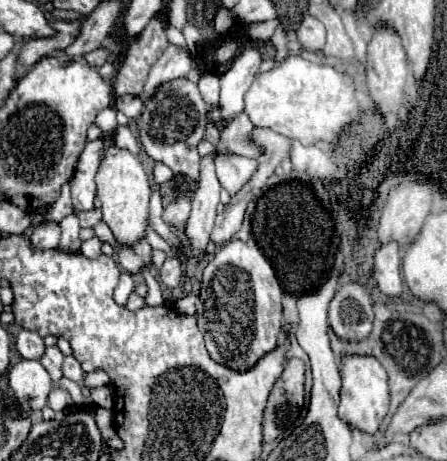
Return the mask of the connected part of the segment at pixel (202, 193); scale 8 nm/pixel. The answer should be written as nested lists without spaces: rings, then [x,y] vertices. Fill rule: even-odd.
[[[217,152],[213,154],[207,154],[201,158],[201,170],[199,170],[199,188],[195,190],[195,196],[193,196],[193,208],[191,208],[191,216],[187,220],[187,238],[189,238],[189,248],[193,250],[193,260],[201,260],[203,254],[205,254],[205,246],[209,244],[209,234],[211,234],[211,228],[213,228],[213,222],[215,222],[215,208],[219,204],[219,180],[215,176],[215,156]]]

